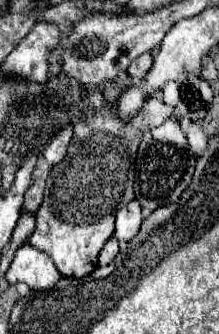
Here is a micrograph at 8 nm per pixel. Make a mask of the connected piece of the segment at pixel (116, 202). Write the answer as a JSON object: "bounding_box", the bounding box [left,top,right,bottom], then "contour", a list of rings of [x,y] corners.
{"bounding_box":[30,98,176,278],"contour":[[[150,98],[132,118],[120,120],[108,110],[90,114],[84,122],[74,124],[74,136],[66,158],[50,170],[46,180],[44,202],[36,214],[36,230],[30,244],[54,260],[64,276],[82,278],[98,266],[98,254],[114,234],[116,212],[134,200],[134,158],[146,130],[160,126],[176,108]]]}

